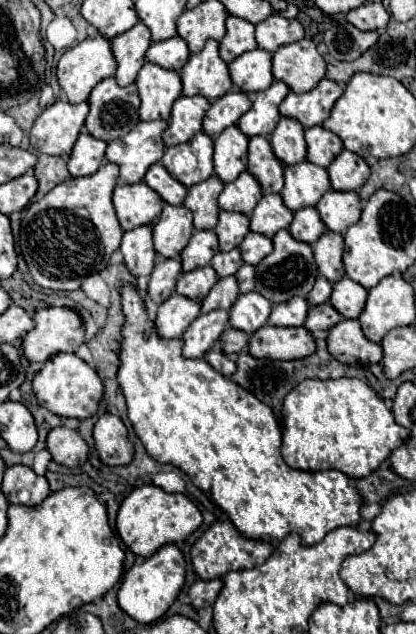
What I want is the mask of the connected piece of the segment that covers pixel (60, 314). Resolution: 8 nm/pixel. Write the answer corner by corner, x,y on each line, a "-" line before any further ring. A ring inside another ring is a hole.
71,308
37,310
35,328
23,338
23,354
31,362
47,362
59,352
77,352
85,342
85,328
79,314

